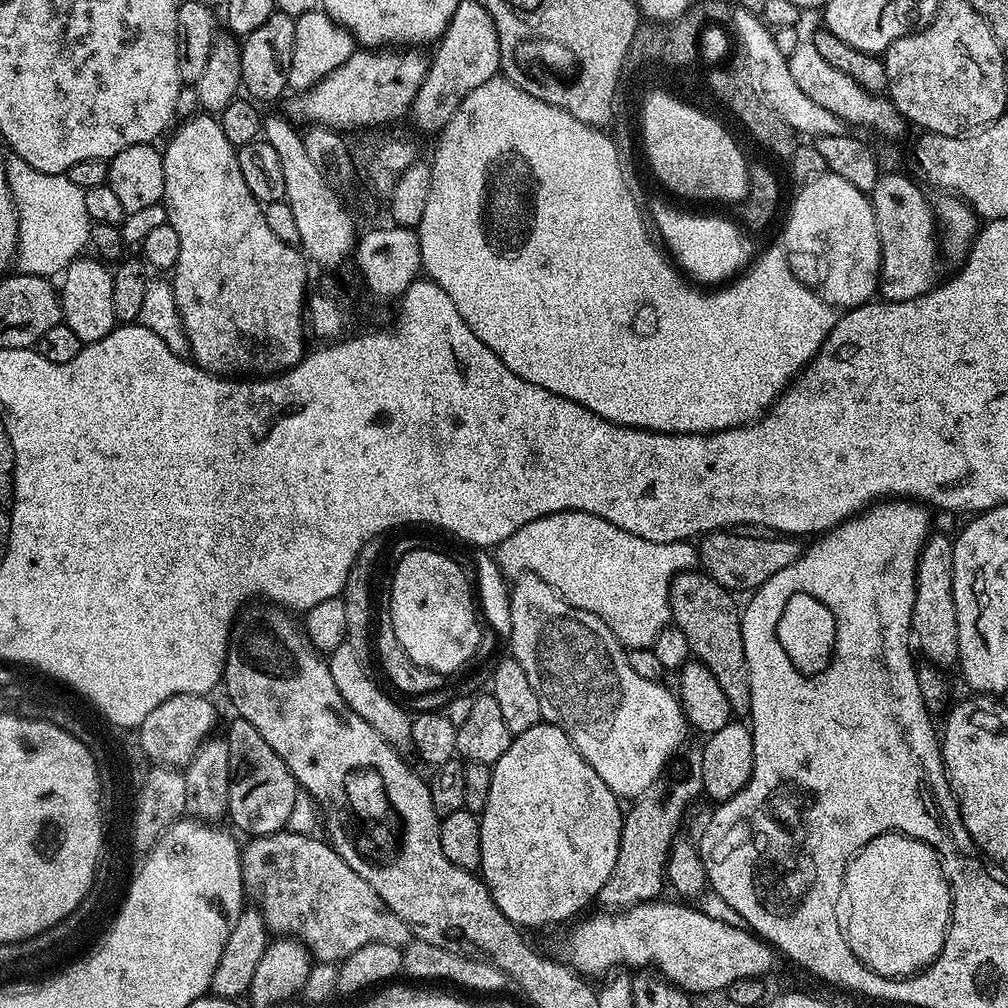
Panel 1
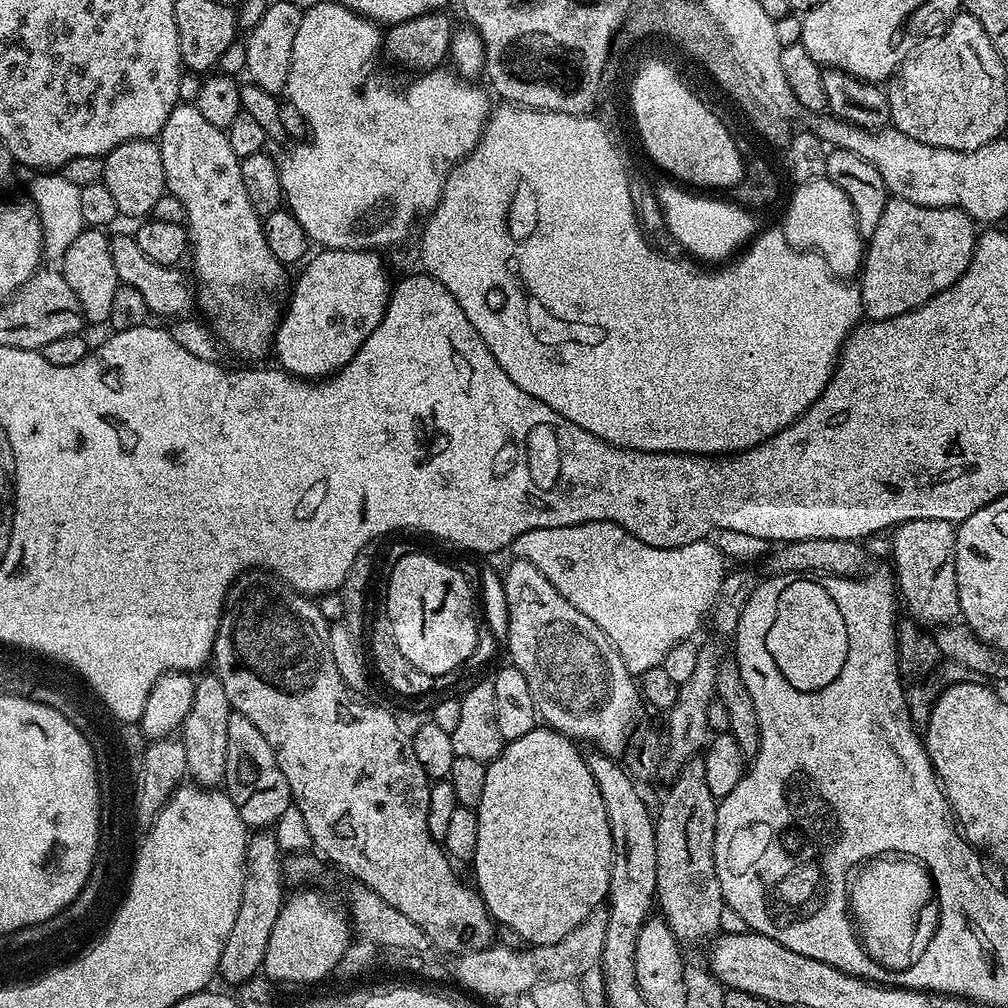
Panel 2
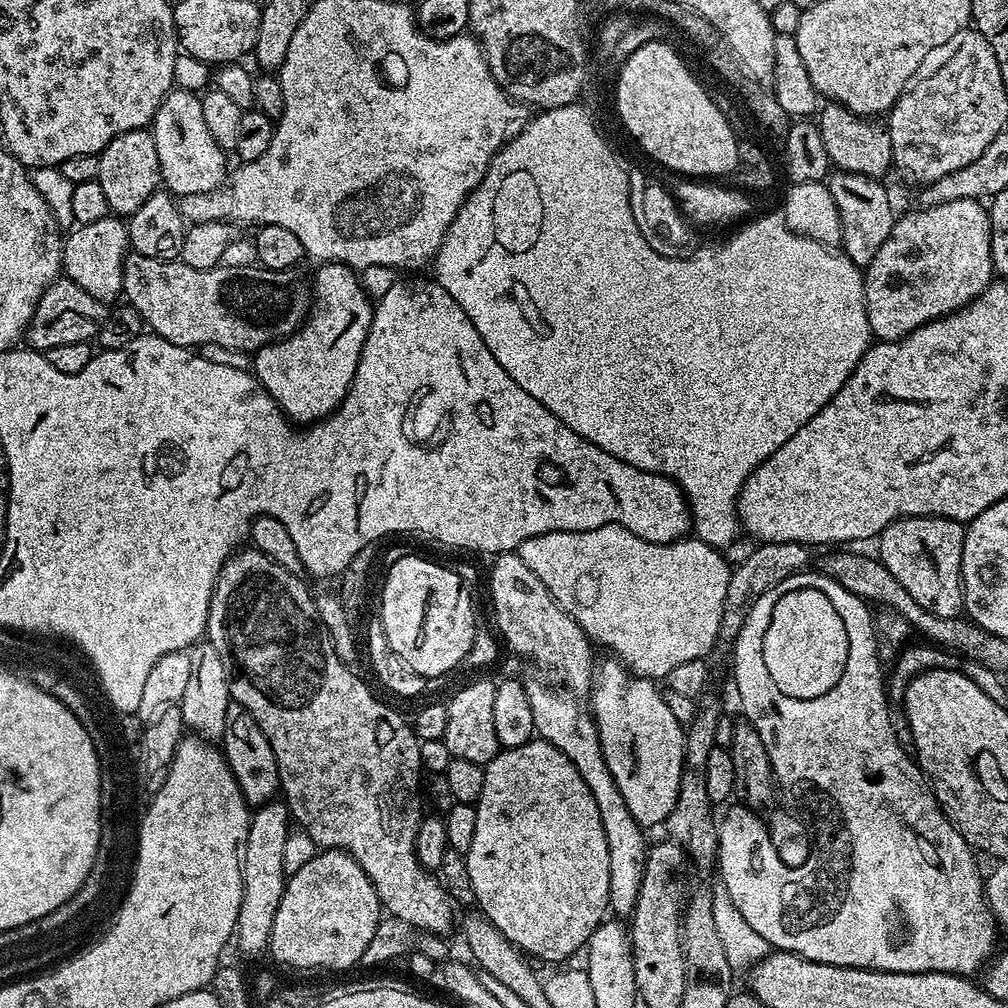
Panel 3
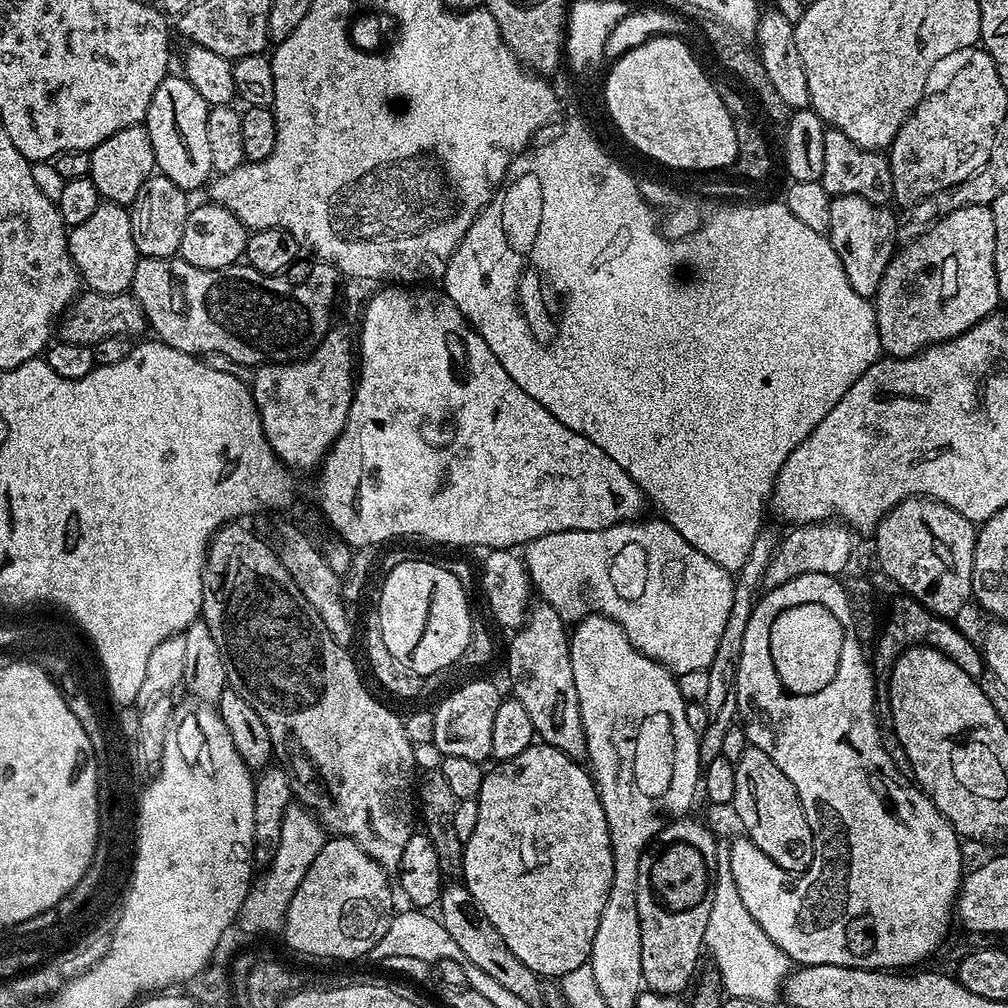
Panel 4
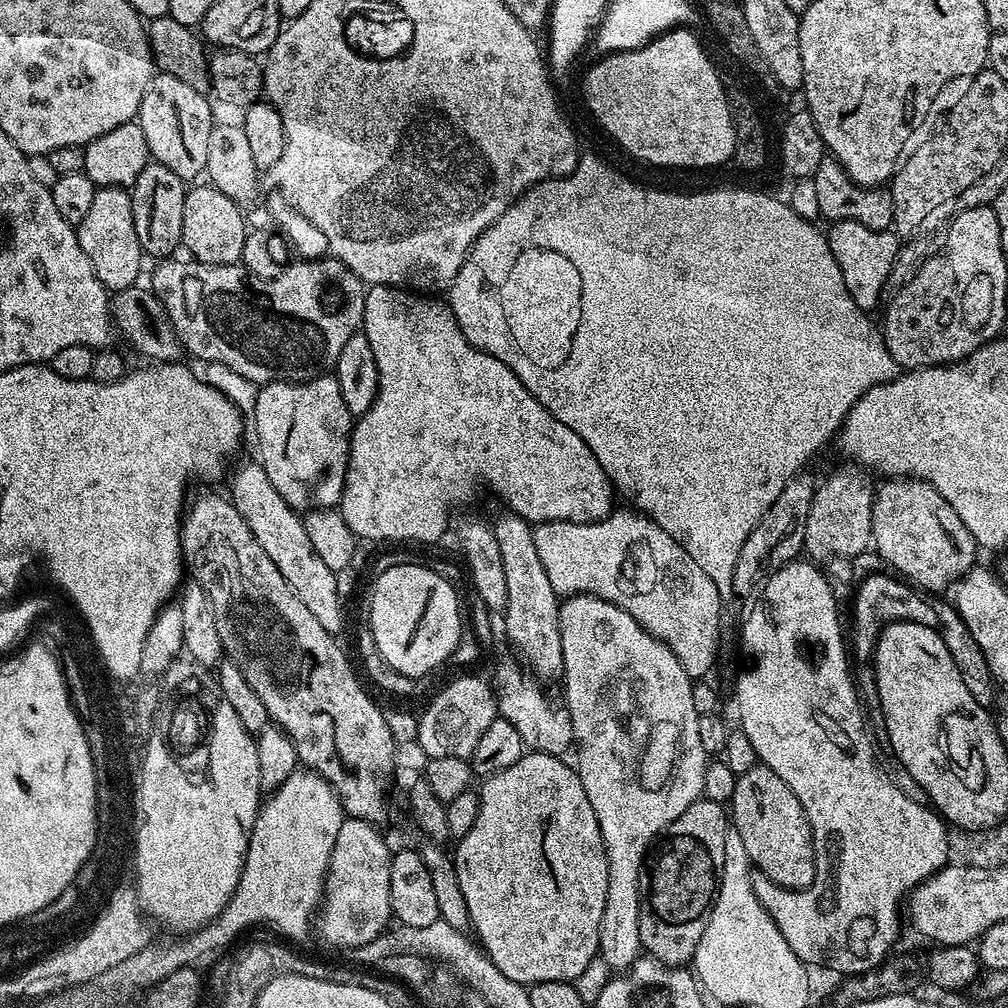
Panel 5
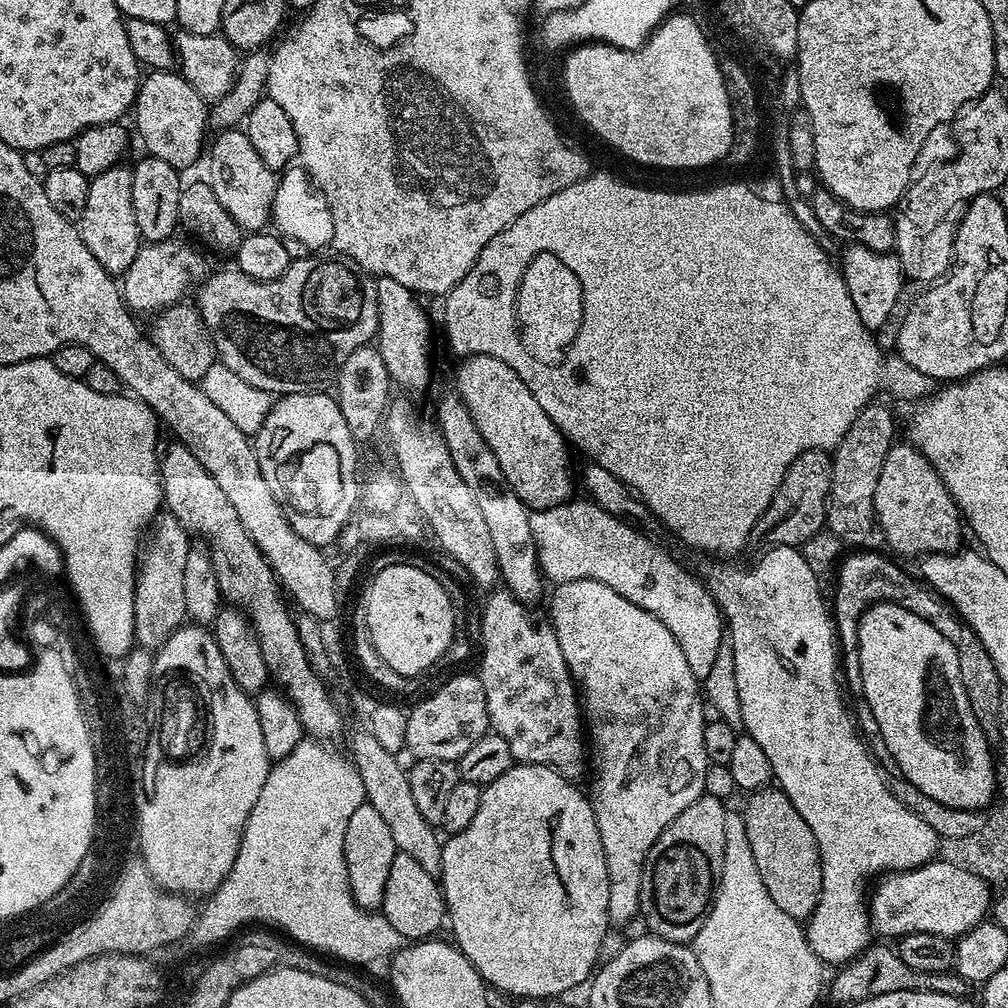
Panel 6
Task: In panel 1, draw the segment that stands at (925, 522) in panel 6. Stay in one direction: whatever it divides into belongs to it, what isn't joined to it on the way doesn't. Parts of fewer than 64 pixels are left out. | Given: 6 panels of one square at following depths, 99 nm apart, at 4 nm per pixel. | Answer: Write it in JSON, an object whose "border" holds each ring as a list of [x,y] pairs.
{"border":[[[932,534],[924,542],[920,557],[916,559],[916,593],[912,611],[914,644],[924,651],[924,660],[932,666],[955,665],[960,658],[958,650],[958,614],[954,606],[954,550],[952,540],[944,534]]]}

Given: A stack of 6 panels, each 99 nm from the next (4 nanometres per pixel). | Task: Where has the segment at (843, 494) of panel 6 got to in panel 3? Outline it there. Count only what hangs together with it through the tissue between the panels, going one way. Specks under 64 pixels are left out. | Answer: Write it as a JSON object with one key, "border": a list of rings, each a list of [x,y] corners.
{"border":[[[761,543],[740,565],[732,568],[730,586],[726,588],[726,602],[722,610],[722,627],[720,627],[720,640],[734,642],[744,625],[744,617],[752,608],[753,602],[766,590],[770,590],[787,576],[795,576],[809,567],[809,545],[806,544],[765,544]]]}

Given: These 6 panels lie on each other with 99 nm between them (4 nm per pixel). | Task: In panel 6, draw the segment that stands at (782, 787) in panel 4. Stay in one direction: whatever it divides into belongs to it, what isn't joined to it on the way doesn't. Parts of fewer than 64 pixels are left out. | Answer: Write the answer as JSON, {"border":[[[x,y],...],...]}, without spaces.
{"border":[[[778,786],[760,788],[747,800],[748,805],[742,808],[746,838],[750,838],[750,851],[758,865],[758,874],[762,874],[766,894],[770,894],[776,905],[790,914],[790,918],[807,921],[822,894],[822,862],[814,830],[810,830],[806,818],[794,810],[791,796]]]}

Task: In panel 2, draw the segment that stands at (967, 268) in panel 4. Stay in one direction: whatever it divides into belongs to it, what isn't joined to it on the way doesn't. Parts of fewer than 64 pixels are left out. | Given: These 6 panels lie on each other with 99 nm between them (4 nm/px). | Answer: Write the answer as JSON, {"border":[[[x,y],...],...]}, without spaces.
{"border":[[[892,196],[878,218],[878,226],[867,241],[862,271],[858,276],[860,306],[868,320],[885,320],[906,314],[949,288],[970,266],[976,248],[977,225],[961,208],[931,208]]]}

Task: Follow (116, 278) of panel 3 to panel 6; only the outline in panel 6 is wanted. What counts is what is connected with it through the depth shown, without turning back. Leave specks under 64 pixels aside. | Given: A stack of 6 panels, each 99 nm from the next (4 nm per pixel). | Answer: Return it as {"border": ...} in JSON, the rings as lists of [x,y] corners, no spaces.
{"border":[[[117,166],[106,170],[102,174],[91,177],[88,181],[88,197],[86,198],[86,210],[78,222],[82,242],[86,242],[86,250],[102,262],[102,266],[113,278],[123,277],[124,271],[134,262],[134,258],[140,252],[142,241],[138,222],[134,222],[134,202],[130,198],[130,186],[132,185],[132,170],[128,166]]]}

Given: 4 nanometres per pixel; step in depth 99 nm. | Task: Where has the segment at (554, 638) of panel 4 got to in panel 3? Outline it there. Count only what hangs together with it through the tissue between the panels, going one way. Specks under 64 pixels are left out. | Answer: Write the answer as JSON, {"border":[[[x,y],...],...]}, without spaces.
{"border":[[[528,680],[524,685],[526,698],[530,698],[530,711],[534,713],[535,735],[545,740],[550,746],[562,750],[566,758],[582,774],[582,782],[590,786],[590,794],[598,802],[598,814],[602,818],[602,826],[606,830],[606,842],[610,850],[610,890],[608,902],[611,911],[617,917],[631,917],[638,902],[638,892],[642,886],[642,876],[646,870],[646,860],[650,840],[644,837],[645,829],[630,814],[610,770],[606,766],[606,758],[602,754],[600,735],[596,722],[591,715],[574,708],[569,702],[571,693],[563,687],[548,688],[540,680]]]}

